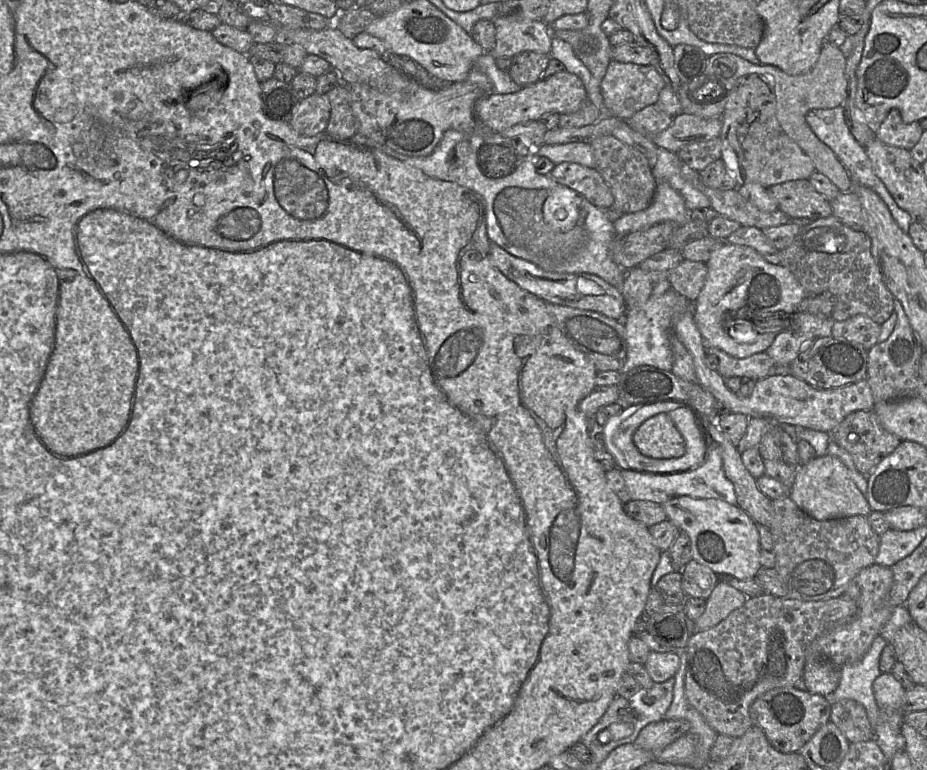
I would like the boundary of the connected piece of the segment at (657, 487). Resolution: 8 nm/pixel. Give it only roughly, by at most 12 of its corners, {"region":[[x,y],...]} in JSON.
{"region":[[708,438],[703,463],[658,474],[621,469],[632,500],[674,497],[737,505],[720,448]]}

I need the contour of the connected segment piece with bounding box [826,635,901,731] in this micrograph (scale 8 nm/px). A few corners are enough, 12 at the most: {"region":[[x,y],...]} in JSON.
{"region":[[878,635],[861,659],[841,668],[831,702],[863,705],[874,731],[901,712],[882,712],[873,682],[886,640]]}

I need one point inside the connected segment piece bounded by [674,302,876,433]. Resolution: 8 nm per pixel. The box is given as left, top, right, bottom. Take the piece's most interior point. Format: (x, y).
(786, 398)

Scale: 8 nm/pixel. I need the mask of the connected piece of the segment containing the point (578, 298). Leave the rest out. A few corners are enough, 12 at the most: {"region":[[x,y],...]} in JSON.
{"region":[[491,241],[490,260],[546,303],[622,320],[621,292],[596,275],[548,272]]}

